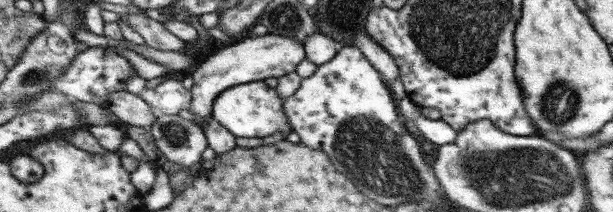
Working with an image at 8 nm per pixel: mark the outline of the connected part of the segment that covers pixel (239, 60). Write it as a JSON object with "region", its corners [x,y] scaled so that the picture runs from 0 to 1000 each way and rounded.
{"region":[[[436,156],[426,170],[409,165],[403,179],[392,179],[385,203],[361,226],[330,283],[316,325],[310,354],[313,363],[313,420],[310,420],[307,519],[320,552],[336,561],[336,552],[344,547],[344,500],[352,448],[359,448],[372,410],[382,410],[392,392],[431,382],[437,368],[452,373],[480,335],[496,274],[494,212],[475,175]]]}

